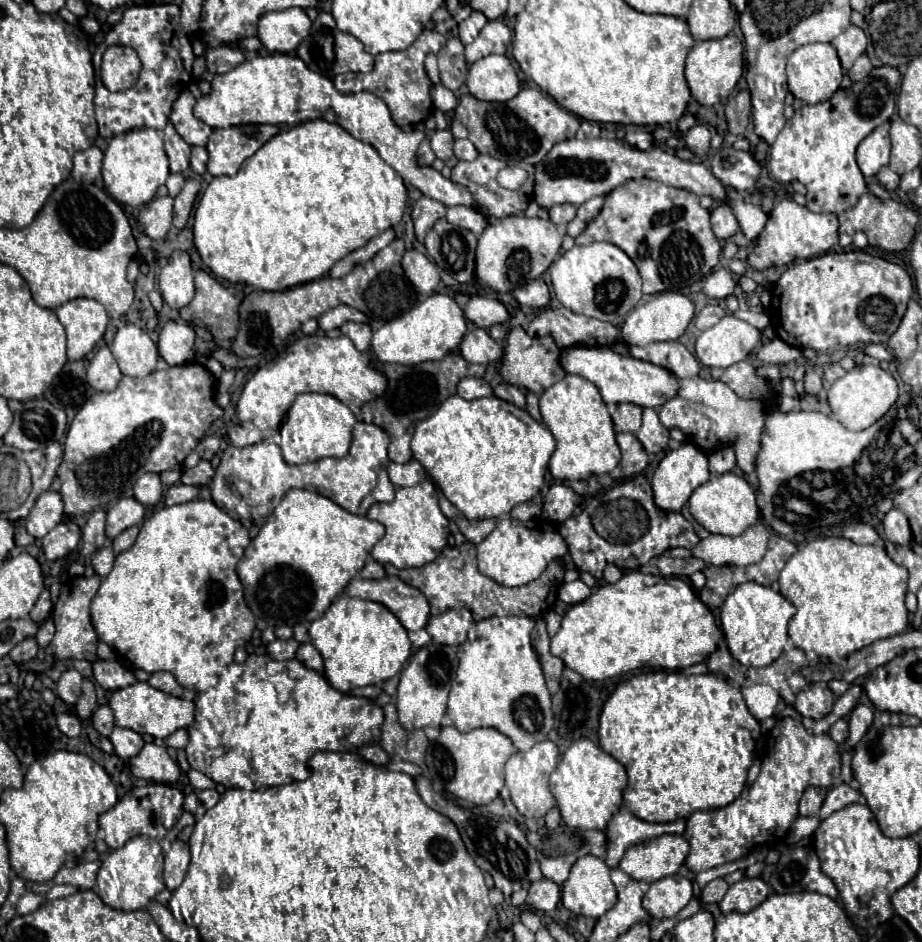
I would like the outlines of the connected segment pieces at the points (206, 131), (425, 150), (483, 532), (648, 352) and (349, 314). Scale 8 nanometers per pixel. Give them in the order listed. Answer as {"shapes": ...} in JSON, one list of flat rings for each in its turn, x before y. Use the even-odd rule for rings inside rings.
{"shapes":[[[184,89,180,93,180,97,174,101,172,105,172,115,170,115,170,121,176,129,176,133,190,145,190,147,206,147,209,136,212,133,212,128,208,127,202,121,198,121,194,117,194,103,196,98,188,91]],[[424,139,422,145,420,145,420,149,418,149,418,165,432,165,434,159,436,157,434,157,430,145,428,145,428,139]],[[458,517,456,525,460,529,460,533,470,539,470,543,480,543,484,537,488,537,488,533,492,533,492,529,496,527,494,519,484,519,484,521,468,521,466,517]],[[664,341,664,343,652,343,646,347,628,347,628,353,634,359,642,359,648,363,654,363,662,369,668,369,678,379,696,377,700,371,700,363,696,357,678,341]],[[338,305,338,307,330,309,328,313,324,313,324,315,318,319,318,323,320,323,320,327,322,327,324,331,336,329,336,327,340,327,340,325,342,325,342,323,346,323,346,321,366,323,368,319,366,319,366,315,364,315,364,313,360,313,358,309,348,307,348,305]]]}

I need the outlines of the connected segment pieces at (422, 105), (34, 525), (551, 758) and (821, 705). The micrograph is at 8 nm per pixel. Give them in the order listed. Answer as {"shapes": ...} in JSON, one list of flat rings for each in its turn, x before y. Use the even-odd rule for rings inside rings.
{"shapes":[[[424,29,420,37,414,41,412,47,404,51,390,51,390,53,380,53,376,57,376,73,374,77,378,79,378,87,374,87,374,93,388,105,392,119,400,125,414,125,420,121,426,121,432,113,432,99,430,99,430,89,432,83,424,71,424,57,430,49,442,49,446,43,446,37,438,33,436,29]],[[44,491,36,499,36,503,26,519,26,531,32,537,40,539,60,521,62,521,62,497,60,497,60,493]],[[540,741,536,743,530,751,524,753,514,753,504,767,506,775,506,787,512,795,512,803,516,805,518,813,524,817,544,817,552,807,554,807,554,797,548,791,548,775,554,771,558,763,558,747,552,741]],[[816,683,812,685,810,689,806,691,800,691,796,695,796,711,802,715,802,717,810,717,810,719,822,719,830,713,832,709,832,703,834,703,834,695,832,691,822,685,822,683]]]}

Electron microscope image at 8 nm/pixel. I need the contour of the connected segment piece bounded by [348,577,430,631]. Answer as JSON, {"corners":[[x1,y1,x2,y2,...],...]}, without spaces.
{"corners":[[384,577,372,581,352,579,348,585,348,593,352,597,376,601,388,607,406,631,424,629,430,619,430,605,426,597,418,589,400,581,398,577]]}

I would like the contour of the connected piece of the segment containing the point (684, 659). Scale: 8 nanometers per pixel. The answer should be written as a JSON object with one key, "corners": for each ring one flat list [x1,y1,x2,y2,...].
{"corners":[[628,571,616,583,600,587,588,599,570,607,562,619,560,631,552,637,550,653,560,657,568,669,576,671,586,681,604,681,642,667,686,669,702,659,708,659,718,649,720,639,722,631,718,629,716,619,684,579]]}

